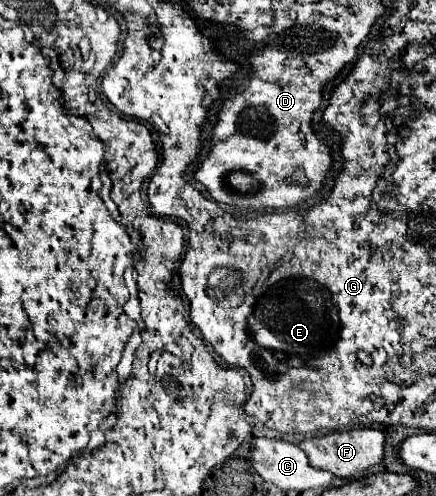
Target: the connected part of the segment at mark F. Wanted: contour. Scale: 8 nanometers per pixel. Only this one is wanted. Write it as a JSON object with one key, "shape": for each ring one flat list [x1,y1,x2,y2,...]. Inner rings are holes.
{"shape":[[358,427,350,431,336,431,324,437,304,439,300,447,306,451,310,463,320,469,336,473,336,477,354,477,360,471,366,471,378,465,384,459,384,433,372,427]]}

